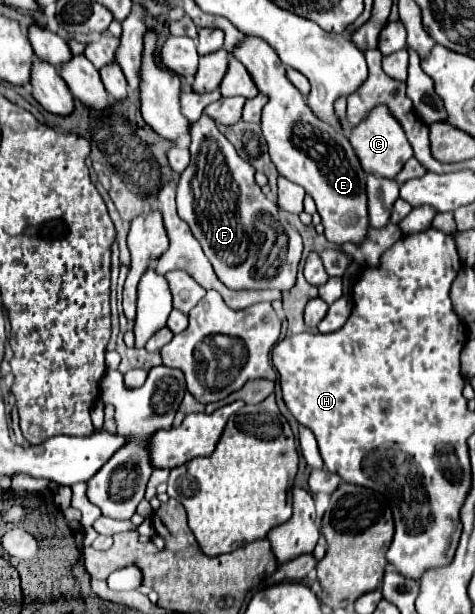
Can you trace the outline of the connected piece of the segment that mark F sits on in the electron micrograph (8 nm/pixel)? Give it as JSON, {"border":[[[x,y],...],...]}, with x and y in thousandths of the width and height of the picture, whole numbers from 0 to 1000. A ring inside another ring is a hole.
{"border":[[[427,187],[419,197],[402,204],[402,265],[381,282],[373,298],[373,344],[377,353],[402,370],[411,389],[423,396],[457,451],[482,471],[604,474],[621,464],[625,432],[638,409],[634,383],[608,363],[600,363],[604,406],[592,415],[583,441],[571,451],[537,448],[554,383],[541,379],[533,360],[541,347],[583,350],[583,337],[575,337],[566,324],[549,314],[533,285],[537,275],[499,252],[495,239],[457,210],[453,197]]]}

